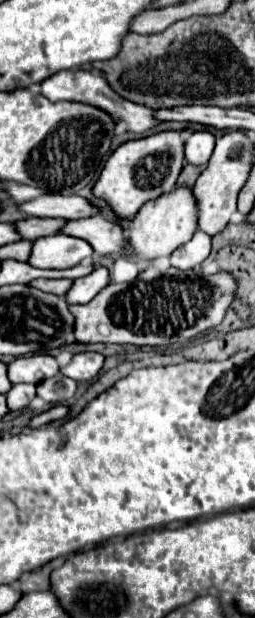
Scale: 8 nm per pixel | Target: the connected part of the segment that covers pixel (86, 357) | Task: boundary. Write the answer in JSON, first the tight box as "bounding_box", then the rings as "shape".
{"bounding_box":[61,352,105,382],"shape":[[[81,352],[81,354],[75,354],[75,358],[69,366],[61,368],[61,374],[67,378],[73,378],[77,382],[87,382],[99,374],[103,360],[105,358],[99,352]]]}

